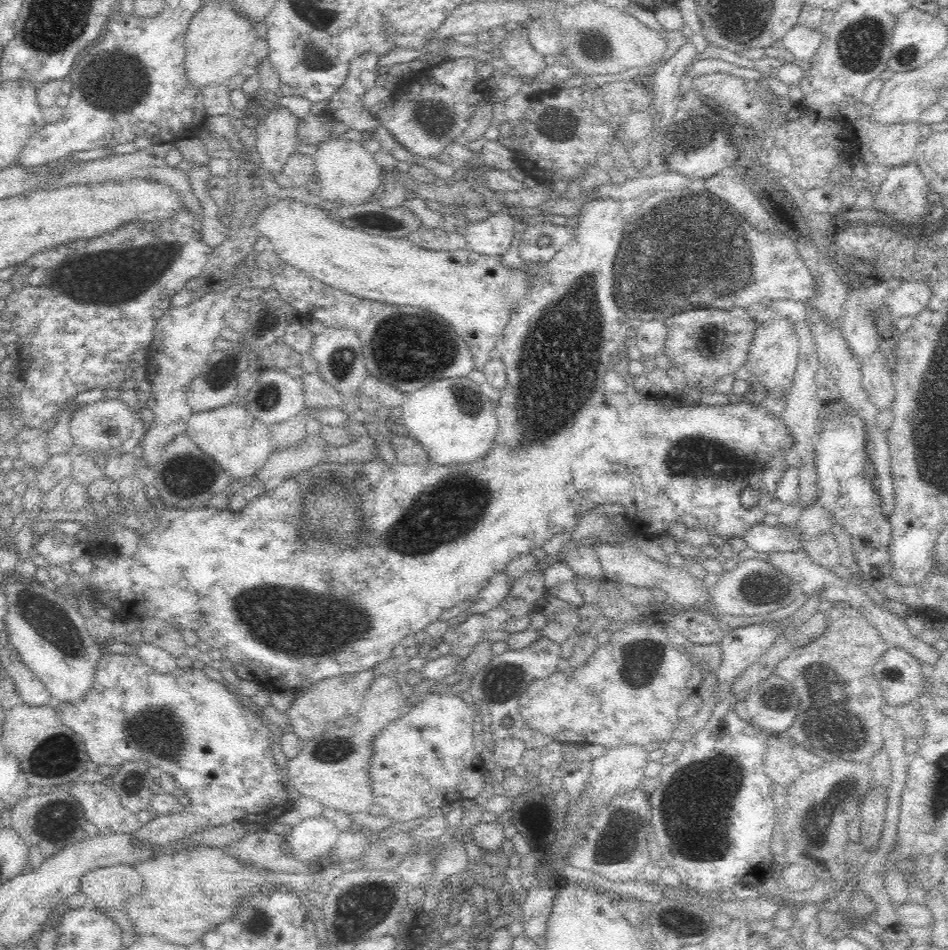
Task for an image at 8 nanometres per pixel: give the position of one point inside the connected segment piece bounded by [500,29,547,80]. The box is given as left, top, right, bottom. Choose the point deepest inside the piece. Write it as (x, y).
(516, 49)

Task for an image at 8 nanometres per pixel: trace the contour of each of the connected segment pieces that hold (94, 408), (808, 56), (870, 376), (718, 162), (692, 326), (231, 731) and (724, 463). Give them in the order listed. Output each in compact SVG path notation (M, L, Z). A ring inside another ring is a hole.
M126 398L99 400L90 404L80 405L76 412L72 413L72 420L70 420L70 434L74 444L79 444L81 448L88 448L89 452L106 452L108 450L112 453L118 451L120 445L125 439L132 438L132 426L136 426L138 420L138 413L135 411L133 405Z
M794 26L779 45L791 53L791 57L799 62L812 62L814 54L821 44L822 29L813 30L806 26Z
M880 350L872 352L860 364L862 364L862 388L878 410L878 408L890 408L890 402L894 398L894 386L890 382L890 370L878 368L876 358L884 358Z
M718 132L714 140L702 148L688 150L688 152L674 152L666 156L668 170L676 170L690 178L710 178L724 168L732 168L738 160L738 148L730 142L730 134Z
M742 308L692 310L674 314L664 321L668 325L668 338L663 352L673 368L682 372L683 382L690 387L711 389L722 377L732 375L740 366L747 365L756 326Z
M132 650L125 654L103 652L92 688L82 700L72 704L52 700L50 704L60 712L58 715L62 722L82 736L92 767L108 765L117 768L128 761L144 759L150 766L173 776L178 793L186 796L182 812L159 815L144 823L133 834L135 844L142 842L147 846L170 848L184 837L220 824L270 822L292 807L284 788L282 769L272 753L272 733L255 713L242 705L235 694L210 680L202 668L177 667L170 674L156 674Z
M600 198L600 200L590 200L584 203L578 216L578 226L574 238L546 264L543 264L543 262L539 264L538 262L538 264L529 266L522 262L519 255L519 244L525 224L522 217L514 217L514 236L511 245L504 254L499 256L499 263L502 266L529 272L531 276L534 276L534 282L532 282L532 288L528 290L528 294L524 296L524 302L518 302L514 312L510 313L510 320L506 324L502 342L497 342L495 345L495 355L504 360L503 363L506 364L508 388L506 388L504 396L500 398L500 406L496 408L500 430L498 430L494 446L492 446L492 450L488 452L486 458L480 458L480 462L470 462L470 464L437 465L430 463L430 459L426 456L426 450L422 450L422 446L416 440L412 440L408 436L396 436L391 442L391 446L396 452L396 462L388 465L378 455L380 452L377 448L379 440L376 438L377 432L374 432L372 436L377 441L375 442L377 459L374 461L360 464L338 463L332 460L318 464L316 469L310 469L308 472L296 476L296 478L286 478L278 486L278 489L248 501L248 505L242 512L233 512L230 509L218 512L210 506L189 510L159 507L158 518L151 523L150 532L146 536L140 537L136 554L120 556L115 552L114 558L110 559L111 554L108 547L95 545L94 552L90 554L94 562L92 573L79 576L68 570L69 580L67 583L63 586L54 587L56 593L76 605L77 610L84 617L84 624L92 639L98 644L113 640L112 620L102 619L102 616L98 616L94 608L108 608L116 619L126 618L131 620L133 616L154 616L154 618L166 620L176 630L194 631L203 644L220 648L220 650L224 650L232 656L235 665L244 664L252 672L256 670L258 676L262 674L260 680L264 684L268 684L268 687L265 686L265 688L283 688L284 690L294 691L298 688L310 688L312 684L316 684L320 680L326 680L326 678L370 671L377 664L392 658L393 649L400 644L403 638L426 631L429 624L436 622L442 612L450 610L456 605L464 605L469 599L475 597L479 590L482 590L484 585L497 573L503 572L514 558L519 558L521 555L529 554L531 550L541 548L556 534L562 532L571 534L584 513L594 510L594 506L598 506L598 504L622 504L625 509L626 521L637 520L649 525L658 524L661 529L670 528L672 520L682 520L684 524L688 524L688 528L706 532L710 530L709 536L712 538L712 543L716 541L725 542L732 538L744 539L743 535L746 535L754 526L762 524L767 513L766 504L777 498L778 482L789 467L784 462L784 450L792 448L792 444L794 444L794 439L792 439L792 435L790 435L790 431L788 431L786 423L782 421L780 414L771 413L768 409L764 409L762 405L752 404L746 399L741 399L731 405L694 404L693 406L672 406L672 408L662 410L662 406L658 402L654 402L655 399L646 398L644 394L640 394L640 392L631 388L627 390L626 394L612 393L605 388L605 384L602 382L604 374L613 367L610 357L622 354L622 349L626 348L626 340L633 334L633 328L628 322L626 314L620 310L620 306L616 306L616 300L614 300L614 264L612 262L618 254L620 238L622 238L622 230L624 230L624 220L620 216L620 204L614 202L613 198L606 198L606 200ZM678 438L686 440L686 448L684 446L678 448L680 446ZM324 479L334 479L334 481L344 483L361 500L361 516L363 516L361 519L363 520L361 536L364 540L362 540L358 550L344 550L344 548L340 548L332 542L330 544L328 542L314 542L312 538L296 536L298 530L302 530L302 528L304 528L304 532L308 530L302 523L302 514L304 514L302 504L304 504L304 498L310 490L309 486L314 483L315 487L316 483L319 485L319 482ZM748 486L756 488L760 492L760 501L758 504L746 508L742 505L740 492ZM239 656L244 656L248 660L256 660L256 662L250 662L252 664L250 666L248 662L239 662L237 659Z

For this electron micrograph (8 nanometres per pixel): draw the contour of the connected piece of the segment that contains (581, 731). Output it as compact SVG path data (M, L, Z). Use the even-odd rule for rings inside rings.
M635 618L628 620L626 623L615 626L608 633L608 641L600 645L596 650L596 653L586 661L582 666L575 669L570 669L568 672L556 672L552 676L546 678L539 678L532 681L526 690L520 695L518 701L518 710L522 720L525 724L534 731L540 731L545 735L554 738L554 741L562 743L576 743L579 745L586 744L602 744L606 749L614 748L623 744L636 744L647 747L652 742L661 742L662 740L671 740L672 732L674 728L678 726L678 708L680 704L692 696L692 694L698 694L698 688L700 688L702 678L700 678L700 672L698 668L690 662L690 656L680 653L680 650L676 650L676 646L669 642L668 635L664 634L663 627L646 626L646 624L639 624Z

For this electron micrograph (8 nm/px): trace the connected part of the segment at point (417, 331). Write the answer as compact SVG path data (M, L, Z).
M279 263L271 270L270 289L279 304L289 303L296 312L292 319L306 323L312 318L326 327L350 326L360 334L368 372L400 389L404 394L443 378L468 377L473 368L473 356L454 328L436 314L420 312L418 308L388 306L364 298L344 294L289 264Z

